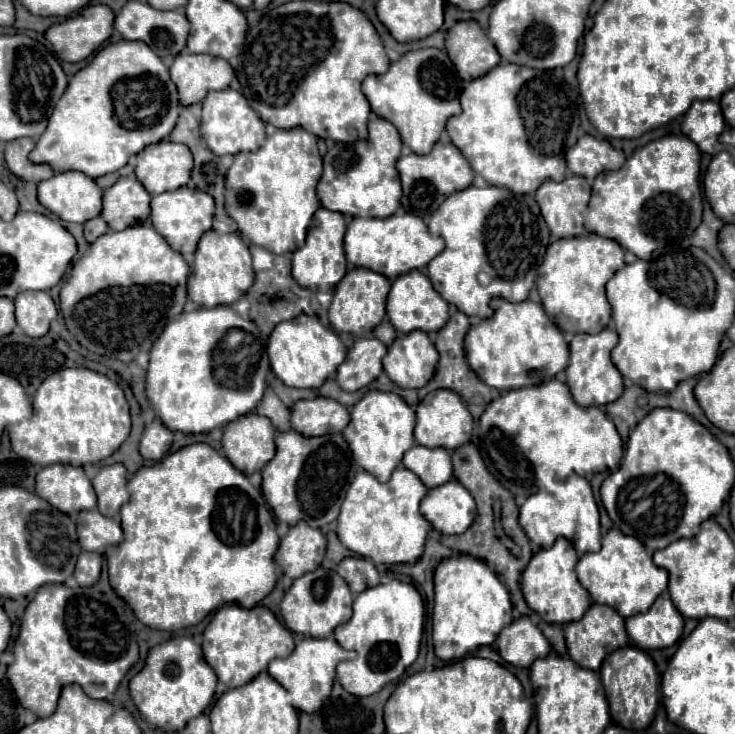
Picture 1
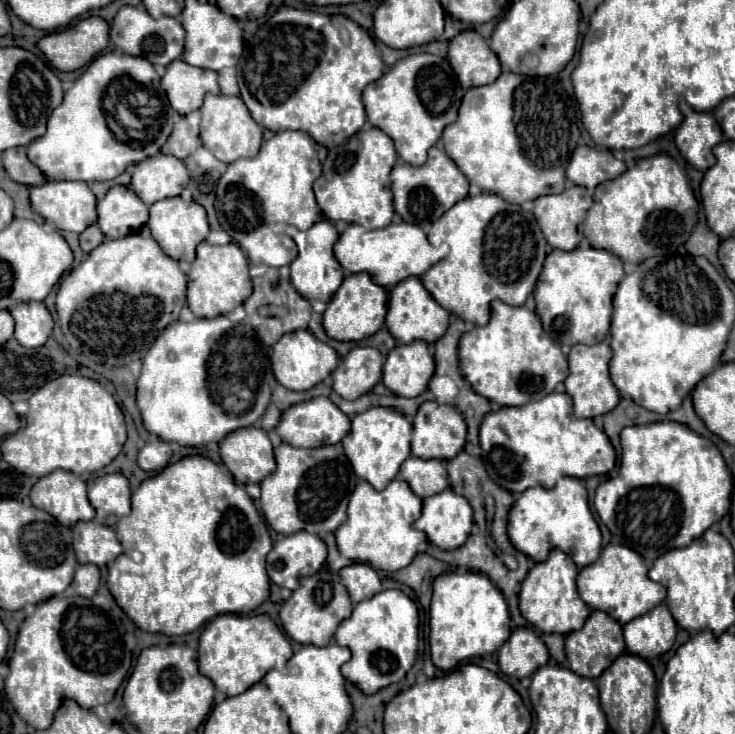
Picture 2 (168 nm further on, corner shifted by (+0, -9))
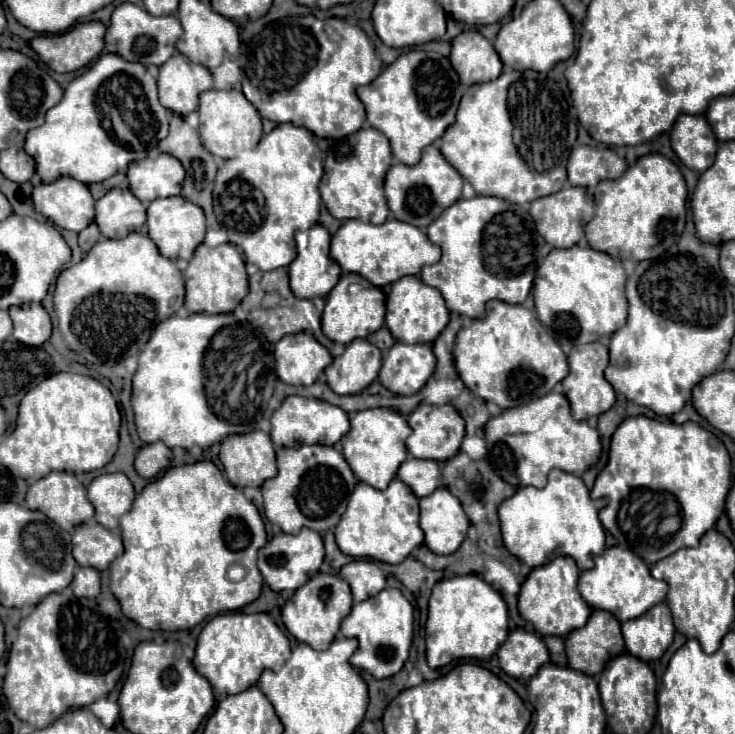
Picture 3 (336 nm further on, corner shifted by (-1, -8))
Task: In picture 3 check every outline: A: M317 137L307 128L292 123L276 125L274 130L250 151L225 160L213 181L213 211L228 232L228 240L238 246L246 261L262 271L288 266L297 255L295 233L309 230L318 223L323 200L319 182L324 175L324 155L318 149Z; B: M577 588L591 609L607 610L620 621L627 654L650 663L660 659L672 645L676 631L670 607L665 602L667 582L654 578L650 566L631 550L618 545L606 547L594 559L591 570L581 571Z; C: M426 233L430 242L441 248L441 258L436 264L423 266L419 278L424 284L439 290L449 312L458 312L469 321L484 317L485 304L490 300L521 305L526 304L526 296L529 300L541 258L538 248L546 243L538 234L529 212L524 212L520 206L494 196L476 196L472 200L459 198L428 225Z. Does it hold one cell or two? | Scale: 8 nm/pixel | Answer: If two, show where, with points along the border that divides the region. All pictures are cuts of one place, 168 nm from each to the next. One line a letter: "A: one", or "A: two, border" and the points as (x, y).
A: one
B: two, border (664, 601), (656, 603), (638, 617), (627, 619), (621, 623)
C: one

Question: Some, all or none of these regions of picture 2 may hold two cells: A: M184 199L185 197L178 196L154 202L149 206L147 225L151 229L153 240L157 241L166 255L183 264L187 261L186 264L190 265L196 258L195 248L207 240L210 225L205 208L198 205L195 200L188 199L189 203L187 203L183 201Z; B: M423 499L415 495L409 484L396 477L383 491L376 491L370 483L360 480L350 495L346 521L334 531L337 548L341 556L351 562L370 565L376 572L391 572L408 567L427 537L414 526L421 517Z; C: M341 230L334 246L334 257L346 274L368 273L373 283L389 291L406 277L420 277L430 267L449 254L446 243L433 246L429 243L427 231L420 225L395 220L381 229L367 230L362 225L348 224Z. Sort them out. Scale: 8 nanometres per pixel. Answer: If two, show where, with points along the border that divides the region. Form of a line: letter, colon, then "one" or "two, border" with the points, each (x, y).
A: one
B: one
C: one

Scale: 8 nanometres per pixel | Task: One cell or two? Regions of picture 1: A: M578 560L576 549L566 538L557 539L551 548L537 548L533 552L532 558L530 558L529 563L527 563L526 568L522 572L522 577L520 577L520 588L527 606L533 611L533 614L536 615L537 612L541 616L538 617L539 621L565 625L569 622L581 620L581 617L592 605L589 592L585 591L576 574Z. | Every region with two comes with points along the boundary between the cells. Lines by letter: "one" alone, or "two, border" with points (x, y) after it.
A: one

